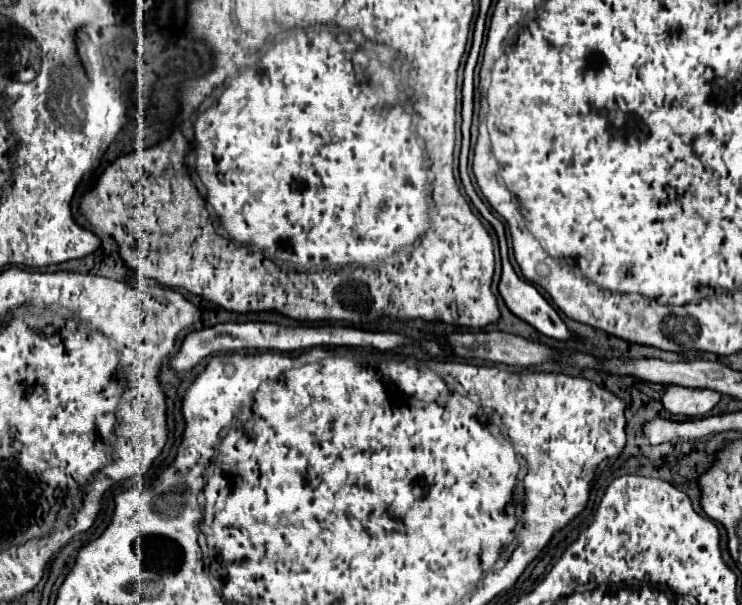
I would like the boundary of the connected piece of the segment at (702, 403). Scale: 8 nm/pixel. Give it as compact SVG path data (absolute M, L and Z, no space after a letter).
M676 385L666 387L666 393L662 397L662 405L666 411L686 417L704 417L714 409L718 401L720 393L714 393L710 389L686 389Z

